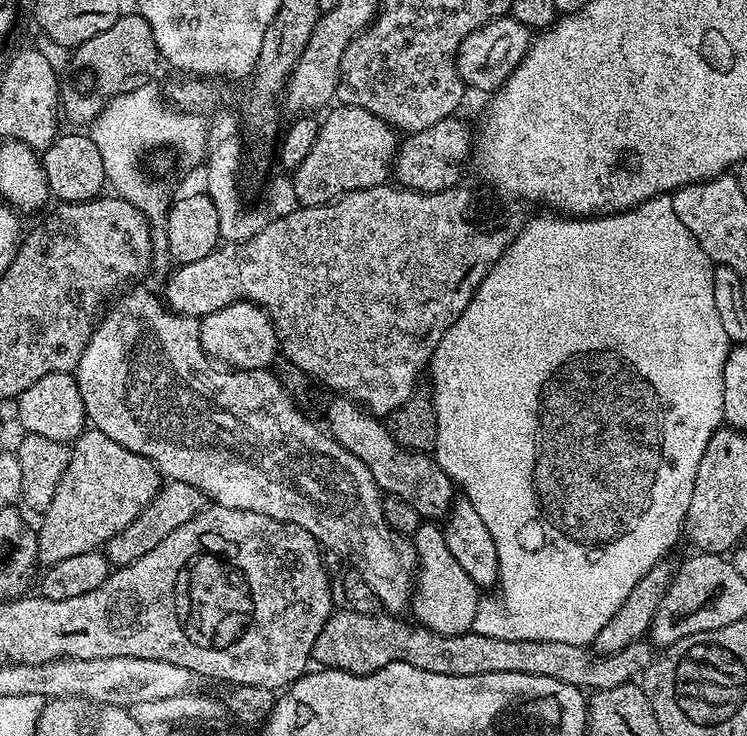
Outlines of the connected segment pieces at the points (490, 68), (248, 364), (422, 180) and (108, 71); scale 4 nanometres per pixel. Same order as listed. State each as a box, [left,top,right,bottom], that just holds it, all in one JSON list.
[[456,14,534,94],[199,301,278,372],[394,115,474,192],[60,14,162,125]]

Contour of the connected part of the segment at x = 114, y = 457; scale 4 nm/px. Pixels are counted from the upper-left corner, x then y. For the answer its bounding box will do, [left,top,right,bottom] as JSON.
[37,428,161,566]

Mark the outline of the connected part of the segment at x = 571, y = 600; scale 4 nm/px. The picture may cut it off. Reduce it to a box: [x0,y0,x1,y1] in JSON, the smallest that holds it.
[430,194,730,645]

